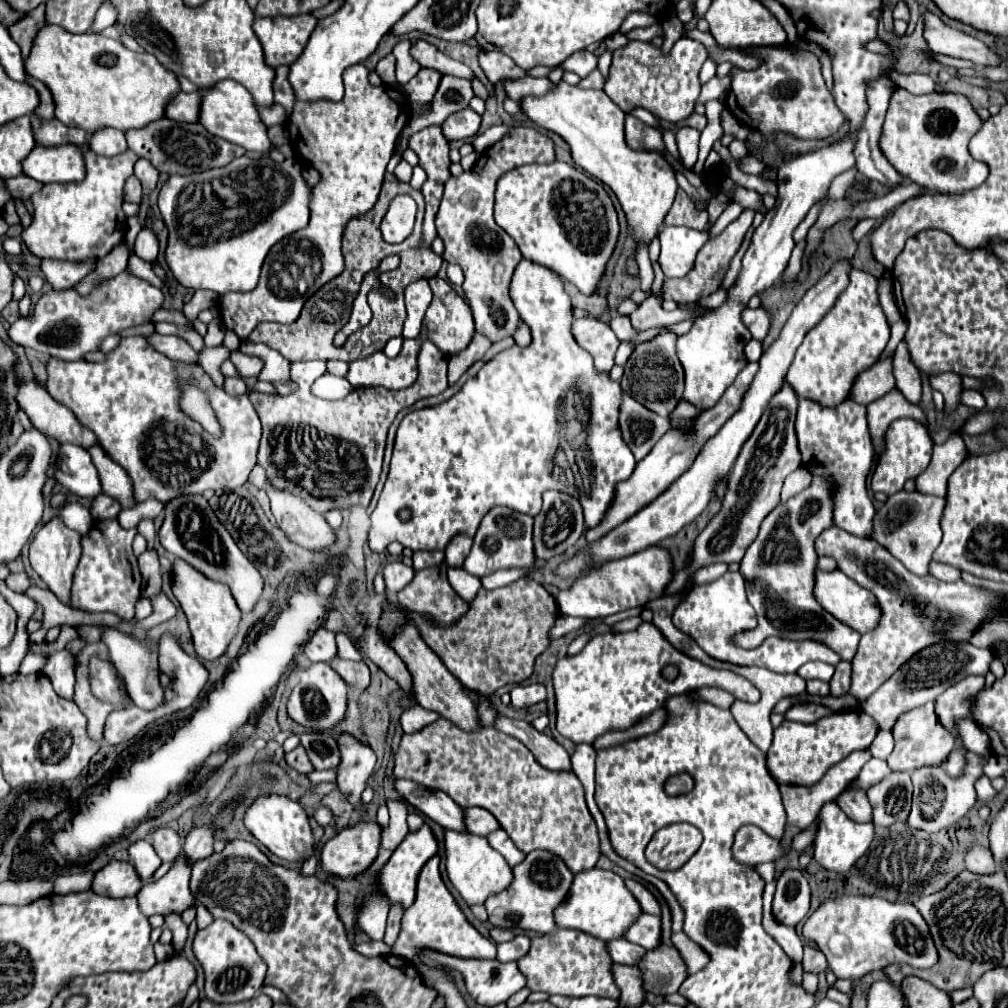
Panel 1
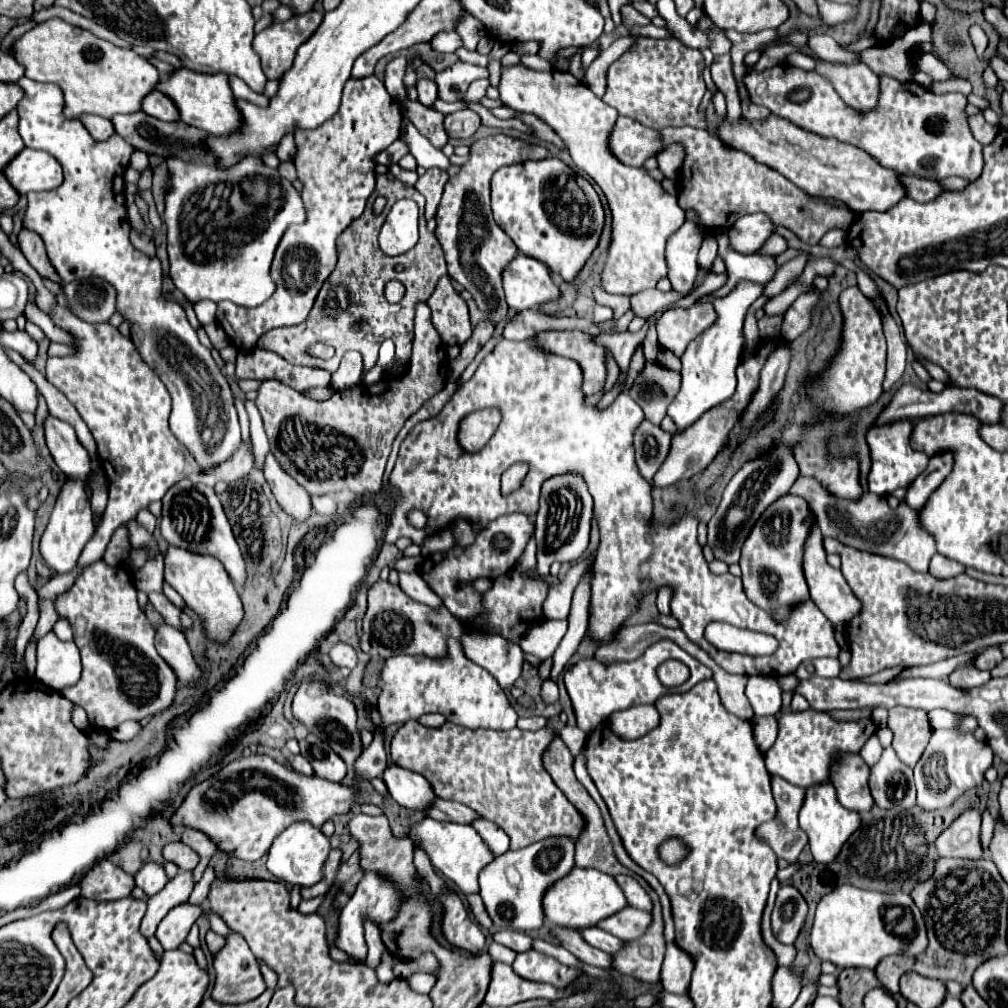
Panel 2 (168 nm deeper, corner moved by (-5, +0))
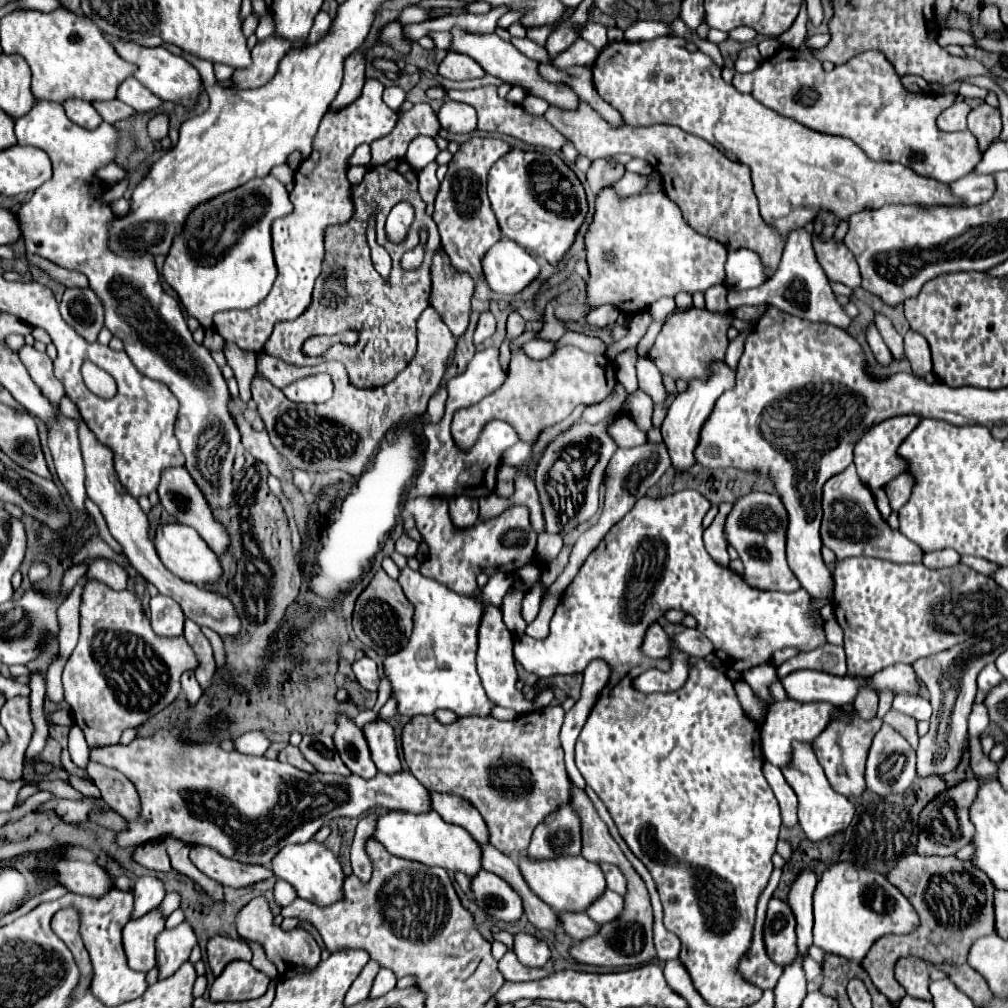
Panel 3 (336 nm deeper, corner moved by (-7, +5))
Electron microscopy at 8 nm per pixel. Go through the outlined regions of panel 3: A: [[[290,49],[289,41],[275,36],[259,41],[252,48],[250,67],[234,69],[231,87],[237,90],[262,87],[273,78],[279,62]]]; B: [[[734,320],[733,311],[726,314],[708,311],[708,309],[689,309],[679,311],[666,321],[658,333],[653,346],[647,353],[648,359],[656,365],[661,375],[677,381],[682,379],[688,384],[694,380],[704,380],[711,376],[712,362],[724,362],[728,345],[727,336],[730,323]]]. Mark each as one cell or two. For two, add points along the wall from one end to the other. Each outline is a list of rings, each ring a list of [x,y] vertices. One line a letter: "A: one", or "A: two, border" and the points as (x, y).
A: one
B: one

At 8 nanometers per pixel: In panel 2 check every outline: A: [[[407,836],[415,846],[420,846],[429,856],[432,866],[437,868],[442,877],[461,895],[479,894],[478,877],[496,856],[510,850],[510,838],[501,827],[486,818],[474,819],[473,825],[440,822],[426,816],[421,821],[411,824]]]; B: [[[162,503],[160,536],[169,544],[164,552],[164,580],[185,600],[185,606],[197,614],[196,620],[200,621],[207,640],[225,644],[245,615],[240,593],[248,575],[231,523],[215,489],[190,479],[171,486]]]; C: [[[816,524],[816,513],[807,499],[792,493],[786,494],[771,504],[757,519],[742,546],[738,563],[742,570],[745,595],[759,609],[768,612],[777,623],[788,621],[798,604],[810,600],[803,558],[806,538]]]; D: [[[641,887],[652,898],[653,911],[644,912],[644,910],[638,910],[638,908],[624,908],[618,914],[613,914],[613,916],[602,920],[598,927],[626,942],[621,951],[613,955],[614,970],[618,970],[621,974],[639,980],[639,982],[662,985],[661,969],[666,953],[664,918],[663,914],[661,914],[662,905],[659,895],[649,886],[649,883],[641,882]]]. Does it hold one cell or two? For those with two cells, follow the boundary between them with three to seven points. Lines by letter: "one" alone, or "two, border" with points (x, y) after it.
A: two, border (473, 825), (472, 827), (495, 856)
B: two, border (169, 545), (176, 545), (194, 553), (212, 555), (218, 559), (239, 593)
C: one
D: two, border (650, 912), (652, 921), (648, 928), (640, 937), (626, 943)

